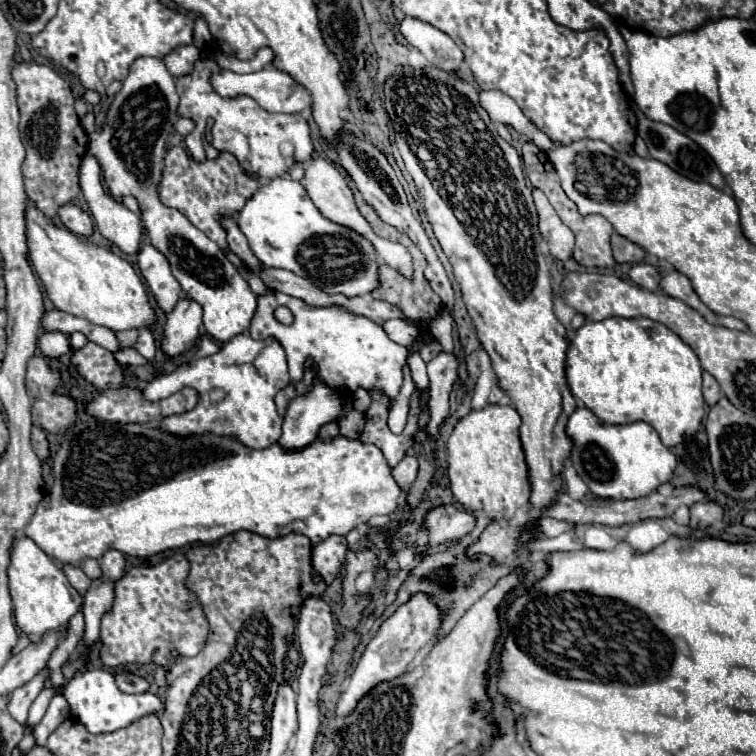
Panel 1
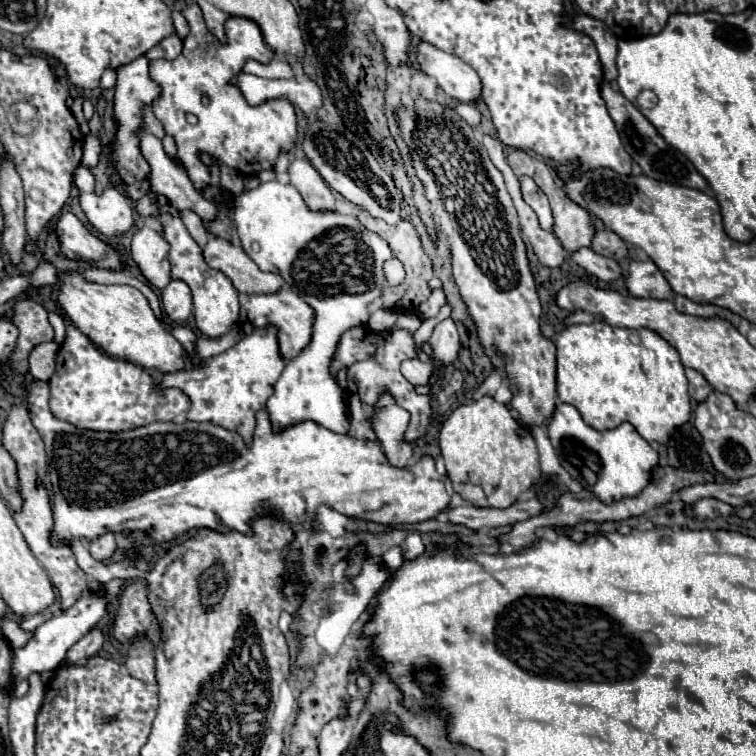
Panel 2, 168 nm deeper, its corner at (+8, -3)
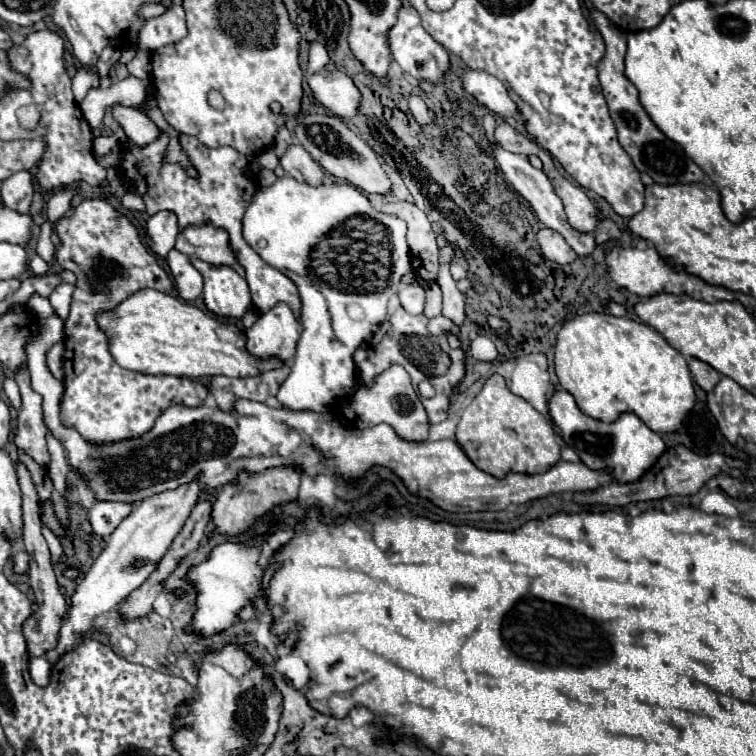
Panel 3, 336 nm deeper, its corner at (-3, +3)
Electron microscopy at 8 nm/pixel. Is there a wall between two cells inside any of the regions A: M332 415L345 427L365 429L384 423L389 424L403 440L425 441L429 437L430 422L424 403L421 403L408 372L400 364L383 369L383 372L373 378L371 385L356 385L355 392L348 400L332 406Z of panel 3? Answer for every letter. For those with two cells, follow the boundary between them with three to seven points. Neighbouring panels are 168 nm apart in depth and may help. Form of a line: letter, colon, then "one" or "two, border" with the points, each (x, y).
A: one

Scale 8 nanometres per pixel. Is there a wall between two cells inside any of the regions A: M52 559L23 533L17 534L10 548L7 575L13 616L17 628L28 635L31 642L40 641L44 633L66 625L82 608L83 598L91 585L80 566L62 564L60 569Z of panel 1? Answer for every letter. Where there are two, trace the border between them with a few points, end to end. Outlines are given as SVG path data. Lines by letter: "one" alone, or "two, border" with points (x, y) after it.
A: two, border (62, 569), (69, 584), (82, 598)

